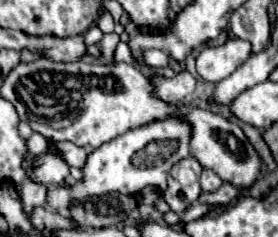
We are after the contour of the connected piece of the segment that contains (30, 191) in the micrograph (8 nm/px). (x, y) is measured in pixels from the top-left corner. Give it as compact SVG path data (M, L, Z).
M30 179L24 181L22 185L22 193L20 193L20 199L22 199L22 205L24 205L24 211L30 213L34 207L42 205L44 207L44 197L46 197L46 185L38 185L38 183L32 183Z

